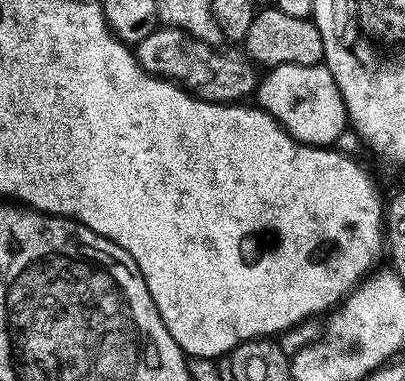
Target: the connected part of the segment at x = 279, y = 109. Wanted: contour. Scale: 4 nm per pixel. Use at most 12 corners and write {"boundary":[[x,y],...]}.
{"boundary":[[283,64],[254,96],[293,138],[332,146],[349,127],[332,68]]}

